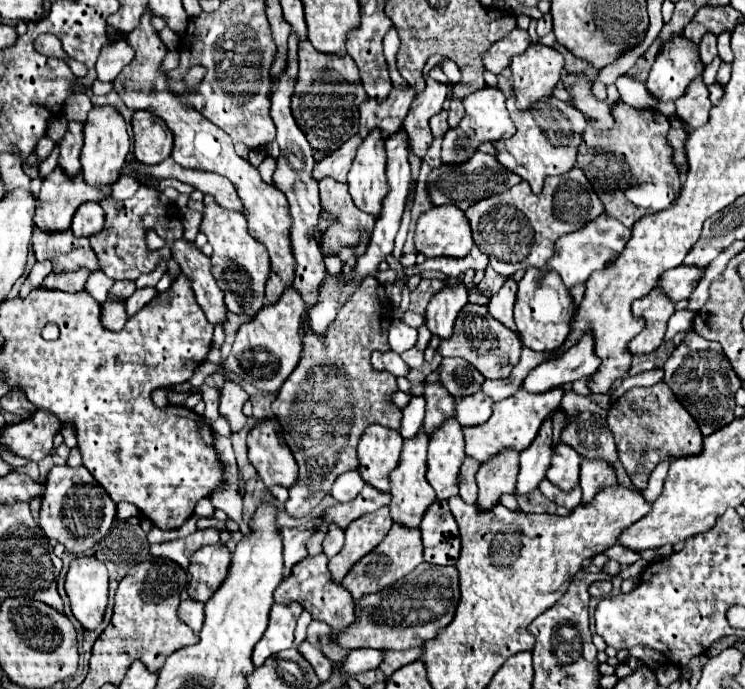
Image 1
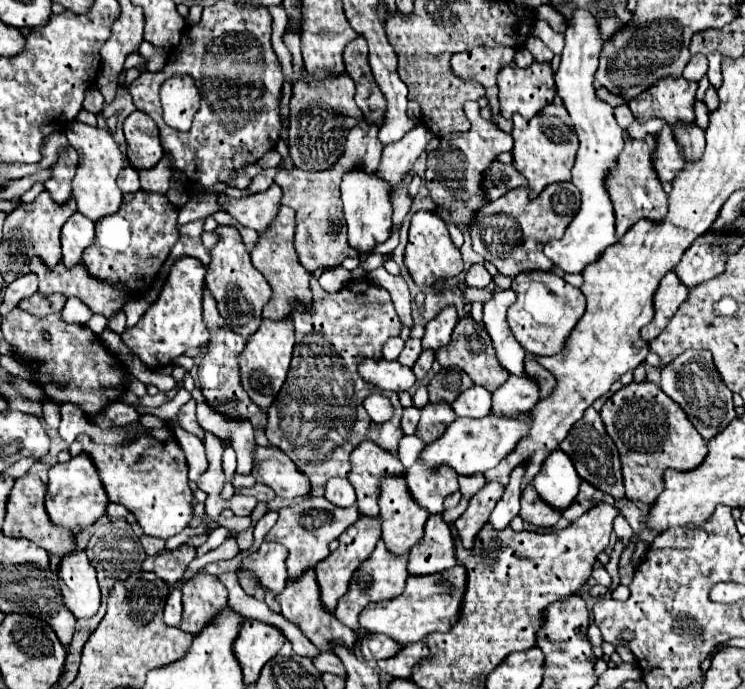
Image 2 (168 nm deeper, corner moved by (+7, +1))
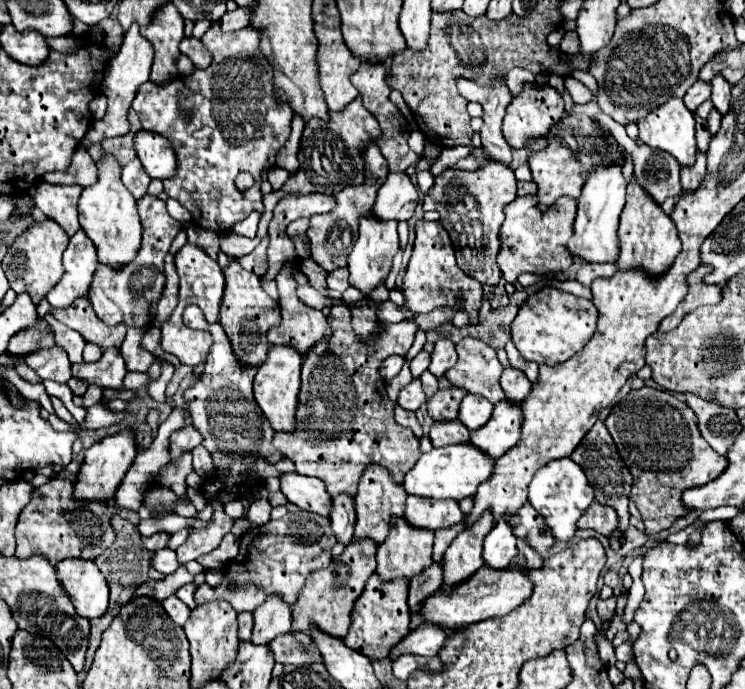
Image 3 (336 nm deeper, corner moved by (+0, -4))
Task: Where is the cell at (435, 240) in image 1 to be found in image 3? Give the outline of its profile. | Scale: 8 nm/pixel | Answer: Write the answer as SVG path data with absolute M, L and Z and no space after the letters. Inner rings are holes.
M417 221L415 225L417 229L417 237L415 237L415 247L413 247L413 255L411 261L407 265L405 271L405 279L403 279L403 291L405 291L405 299L407 299L407 307L415 313L429 313L435 307L441 305L453 305L457 295L465 297L465 305L463 309L469 311L471 315L471 323L477 323L477 309L481 303L481 295L483 295L483 287L481 283L473 281L469 275L465 275L457 263L455 263L455 249L453 243L449 239L449 233L443 229L443 225L439 221Z

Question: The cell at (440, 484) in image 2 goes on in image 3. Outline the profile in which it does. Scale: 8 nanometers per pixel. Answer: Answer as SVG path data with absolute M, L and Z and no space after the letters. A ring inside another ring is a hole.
M407 497L407 509L405 519L413 527L425 527L425 529L439 529L439 527L451 527L459 523L465 515L459 509L459 503L455 499L419 499Z

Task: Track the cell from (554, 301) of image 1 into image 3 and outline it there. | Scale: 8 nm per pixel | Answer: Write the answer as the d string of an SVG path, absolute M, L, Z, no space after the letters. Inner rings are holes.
M543 287L519 307L519 313L511 325L511 339L525 359L545 365L559 365L591 341L595 323L597 309L589 299L581 299L553 287Z

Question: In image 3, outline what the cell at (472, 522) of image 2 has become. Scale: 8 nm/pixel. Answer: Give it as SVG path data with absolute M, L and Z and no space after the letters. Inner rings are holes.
M485 511L469 529L463 529L447 547L443 557L443 591L451 591L453 585L465 581L479 567L483 567L483 539L491 531L495 517Z

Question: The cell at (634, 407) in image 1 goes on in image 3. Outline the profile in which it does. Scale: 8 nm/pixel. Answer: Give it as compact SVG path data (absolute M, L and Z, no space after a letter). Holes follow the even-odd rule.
M655 387L633 389L611 409L605 425L621 453L621 459L633 475L629 499L643 515L645 531L649 535L669 529L677 517L687 513L681 505L683 489L705 485L719 477L727 467L727 459L711 449L711 445L699 435L695 413L675 391Z

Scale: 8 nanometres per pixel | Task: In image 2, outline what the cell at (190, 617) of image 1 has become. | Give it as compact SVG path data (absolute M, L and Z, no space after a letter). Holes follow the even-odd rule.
M172 588L168 598L166 598L166 608L164 608L164 622L168 626L178 626L182 618L182 602L180 602L182 592L178 588Z

